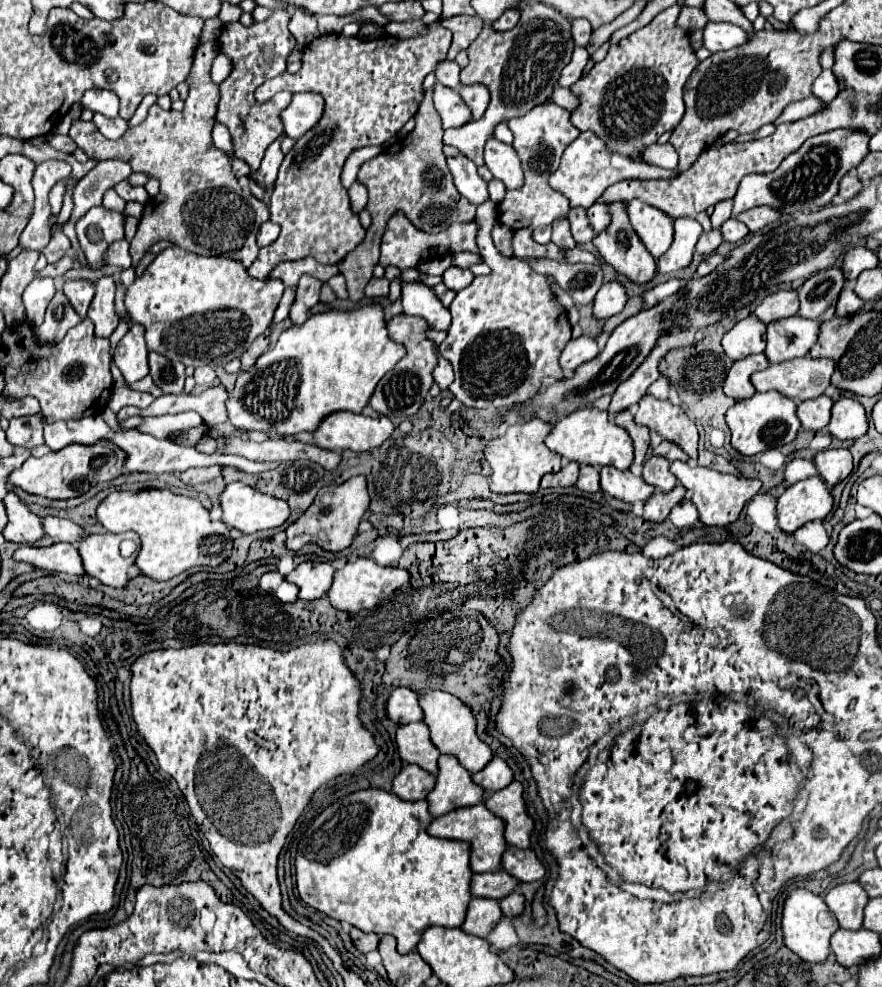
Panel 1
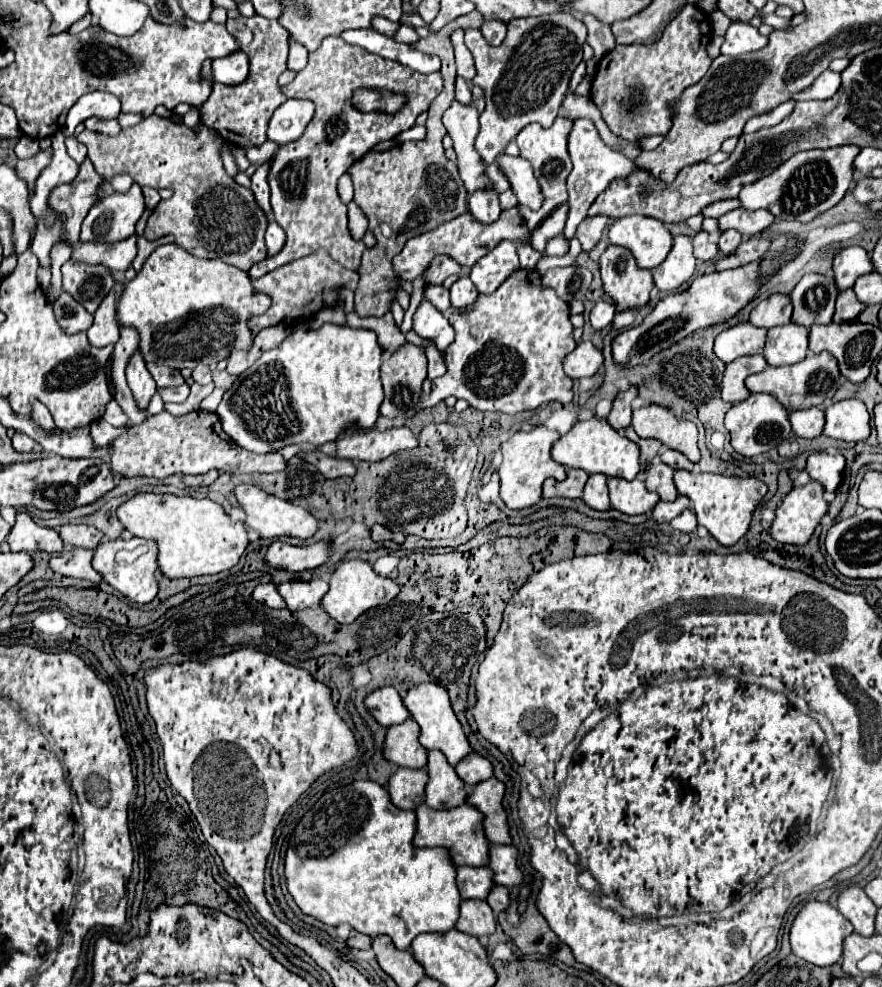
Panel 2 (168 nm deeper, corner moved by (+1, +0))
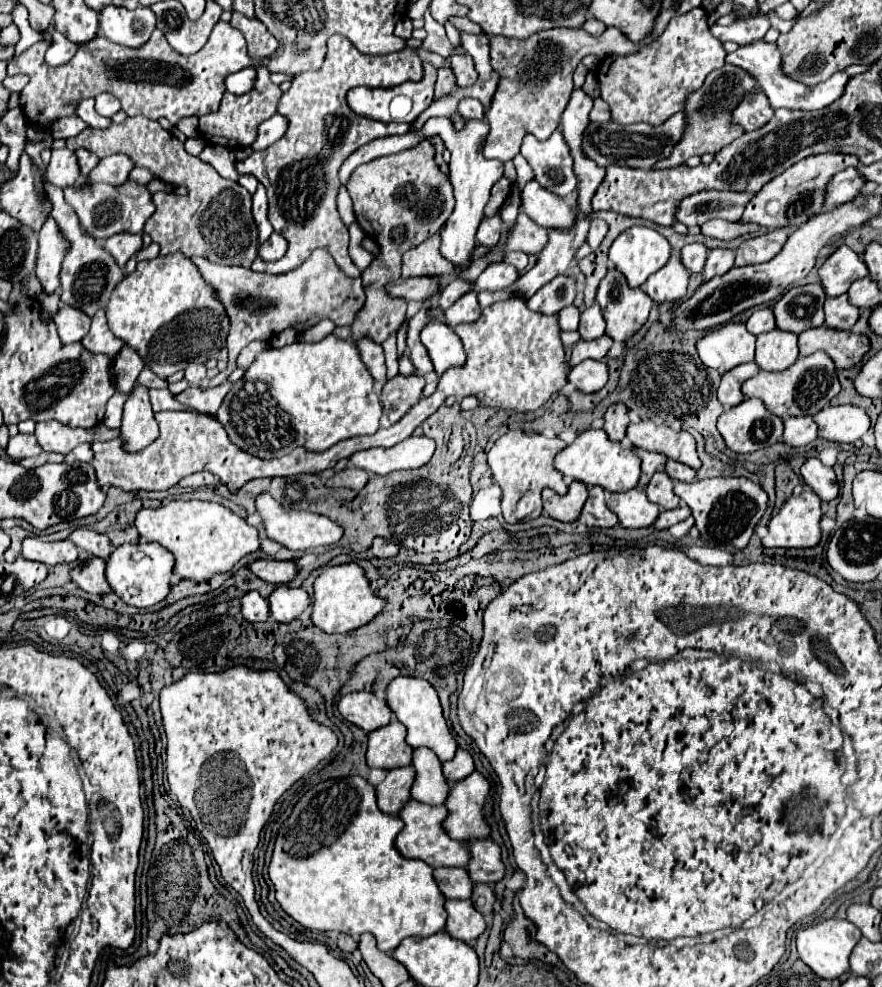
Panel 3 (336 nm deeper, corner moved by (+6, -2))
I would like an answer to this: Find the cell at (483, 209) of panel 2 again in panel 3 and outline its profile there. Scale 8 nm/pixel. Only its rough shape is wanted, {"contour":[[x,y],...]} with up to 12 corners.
{"contour":[[500,215],[484,219],[478,245],[494,247],[502,231]]}

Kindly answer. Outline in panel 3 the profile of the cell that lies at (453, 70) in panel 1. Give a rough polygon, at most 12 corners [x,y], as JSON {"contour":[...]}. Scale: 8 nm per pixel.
{"contour":[[462,99],[458,113],[466,119],[484,119],[484,105]]}

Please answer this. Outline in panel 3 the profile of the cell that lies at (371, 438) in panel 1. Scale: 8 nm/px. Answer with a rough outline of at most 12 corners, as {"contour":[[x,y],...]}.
{"contour":[[412,435],[390,449],[354,453],[350,463],[368,473],[388,475],[418,469],[436,445]]}

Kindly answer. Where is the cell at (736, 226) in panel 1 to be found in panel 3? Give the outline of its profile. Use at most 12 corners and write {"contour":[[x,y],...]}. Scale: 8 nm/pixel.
{"contour":[[714,249],[702,271],[704,281],[734,267],[732,249]]}

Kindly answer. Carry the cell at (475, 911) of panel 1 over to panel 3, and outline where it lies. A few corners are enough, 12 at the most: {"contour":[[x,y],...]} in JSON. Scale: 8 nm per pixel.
{"contour":[[446,901],[444,931],[474,943],[486,929],[472,901]]}

